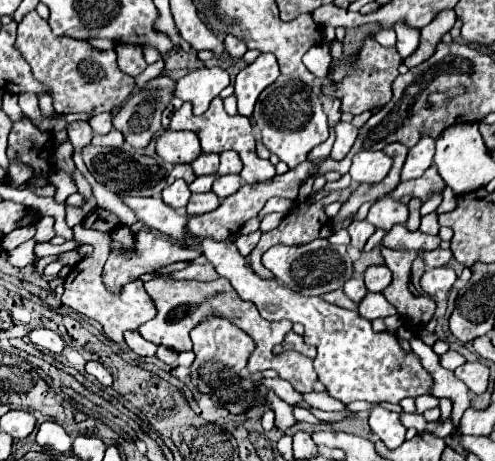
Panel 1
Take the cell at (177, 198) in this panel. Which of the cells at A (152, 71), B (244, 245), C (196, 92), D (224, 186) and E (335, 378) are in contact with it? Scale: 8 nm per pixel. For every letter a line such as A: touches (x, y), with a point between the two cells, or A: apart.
A: apart
B: apart
C: apart
D: apart
E: touches (170, 205)

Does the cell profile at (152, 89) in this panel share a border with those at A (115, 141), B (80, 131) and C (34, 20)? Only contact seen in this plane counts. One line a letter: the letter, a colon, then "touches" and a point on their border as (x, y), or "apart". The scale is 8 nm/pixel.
A: touches (121, 133)
B: apart
C: touches (128, 97)

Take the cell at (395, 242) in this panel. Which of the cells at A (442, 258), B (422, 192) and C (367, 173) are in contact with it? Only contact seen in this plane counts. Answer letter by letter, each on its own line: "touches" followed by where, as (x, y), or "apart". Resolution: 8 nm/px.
A: touches (429, 249)
B: apart
C: apart

